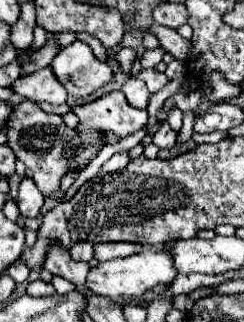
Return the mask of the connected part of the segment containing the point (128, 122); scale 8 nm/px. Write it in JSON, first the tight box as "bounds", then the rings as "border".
{"bounds":[71,91,147,169],"border":[[[111,91],[103,97],[99,97],[97,101],[93,101],[93,103],[77,105],[77,107],[73,107],[73,113],[81,119],[77,131],[83,135],[83,143],[91,143],[91,147],[87,147],[87,151],[81,151],[79,155],[75,155],[75,159],[71,159],[71,169],[83,167],[89,159],[93,159],[99,153],[99,149],[103,147],[101,131],[113,131],[117,137],[127,137],[129,133],[141,129],[147,121],[147,109],[137,109],[137,107],[129,105],[121,91]]]}

